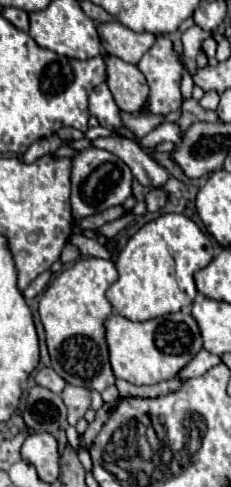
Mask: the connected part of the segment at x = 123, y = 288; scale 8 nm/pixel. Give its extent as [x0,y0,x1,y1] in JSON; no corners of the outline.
[107,213,215,321]

